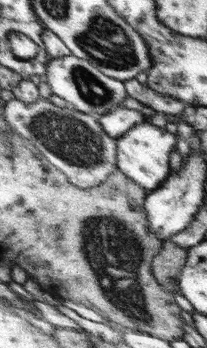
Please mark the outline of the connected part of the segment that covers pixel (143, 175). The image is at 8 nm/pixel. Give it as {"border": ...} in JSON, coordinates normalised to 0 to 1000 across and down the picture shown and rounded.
{"border":[[[705,345],[700,356],[633,365],[594,394],[570,397],[565,466],[580,491],[643,514],[643,523],[662,523],[671,534],[691,534],[691,557],[705,557],[768,543],[826,506],[816,460],[845,431],[855,431],[850,385],[826,385]]]}

